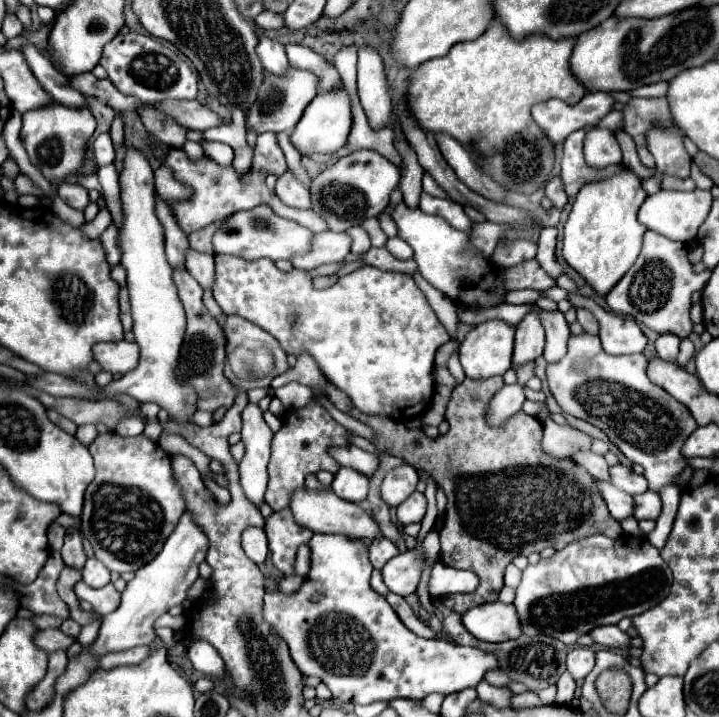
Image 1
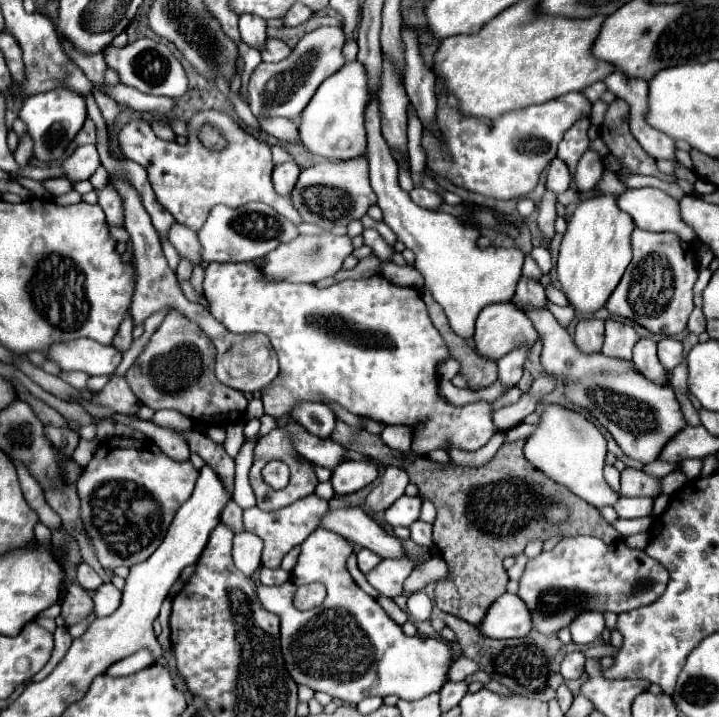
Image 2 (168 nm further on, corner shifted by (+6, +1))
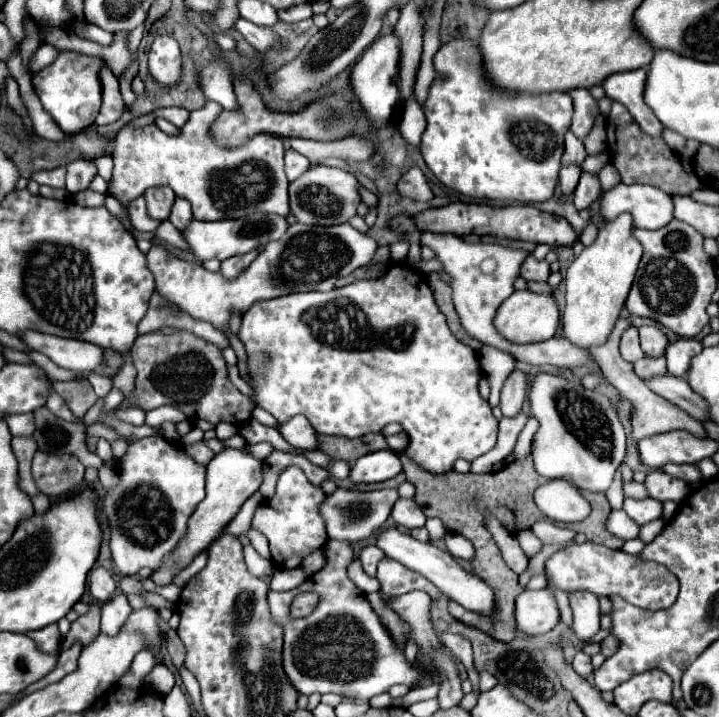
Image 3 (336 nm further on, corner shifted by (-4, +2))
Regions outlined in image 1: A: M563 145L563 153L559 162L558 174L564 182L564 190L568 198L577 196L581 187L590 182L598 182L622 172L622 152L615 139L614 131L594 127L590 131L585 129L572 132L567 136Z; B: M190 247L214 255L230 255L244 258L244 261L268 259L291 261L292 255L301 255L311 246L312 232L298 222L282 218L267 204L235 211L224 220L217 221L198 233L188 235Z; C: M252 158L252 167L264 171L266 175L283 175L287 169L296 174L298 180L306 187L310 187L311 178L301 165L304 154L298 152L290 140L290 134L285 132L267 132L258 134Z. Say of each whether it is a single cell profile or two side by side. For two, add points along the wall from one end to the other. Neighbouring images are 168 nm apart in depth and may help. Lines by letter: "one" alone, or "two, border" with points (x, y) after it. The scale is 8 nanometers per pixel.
A: two, border (586, 132), (583, 156), (592, 168), (604, 168), (610, 164), (621, 165)
B: two, border (221, 222), (211, 235), (211, 248), (214, 253)
C: two, border (276, 133), (276, 140), (288, 168)

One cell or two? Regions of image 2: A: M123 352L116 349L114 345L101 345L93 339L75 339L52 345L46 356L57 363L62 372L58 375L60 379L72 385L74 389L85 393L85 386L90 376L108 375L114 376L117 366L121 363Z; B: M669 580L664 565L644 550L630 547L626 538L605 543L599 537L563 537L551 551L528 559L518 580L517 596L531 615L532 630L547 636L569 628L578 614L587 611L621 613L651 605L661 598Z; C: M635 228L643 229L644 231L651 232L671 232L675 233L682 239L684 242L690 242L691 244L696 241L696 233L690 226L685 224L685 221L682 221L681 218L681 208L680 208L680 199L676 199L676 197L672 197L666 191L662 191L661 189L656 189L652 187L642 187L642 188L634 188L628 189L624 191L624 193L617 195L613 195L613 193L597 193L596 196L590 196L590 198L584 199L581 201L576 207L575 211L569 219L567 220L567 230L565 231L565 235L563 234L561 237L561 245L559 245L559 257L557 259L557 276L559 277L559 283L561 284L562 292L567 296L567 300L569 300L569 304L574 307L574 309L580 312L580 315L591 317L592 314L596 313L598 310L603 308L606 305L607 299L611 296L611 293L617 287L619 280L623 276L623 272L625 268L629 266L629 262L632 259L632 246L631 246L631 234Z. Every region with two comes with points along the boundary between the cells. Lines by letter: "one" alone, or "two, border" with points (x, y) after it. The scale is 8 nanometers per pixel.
A: two, border (62, 372), (64, 370), (83, 370), (90, 375)
B: one
C: two, border (617, 196), (616, 203), (630, 216), (636, 227)

